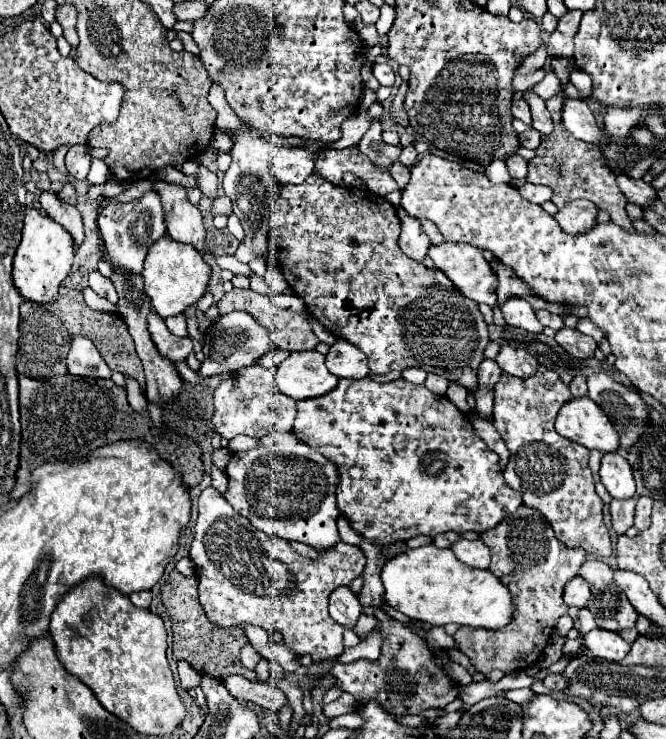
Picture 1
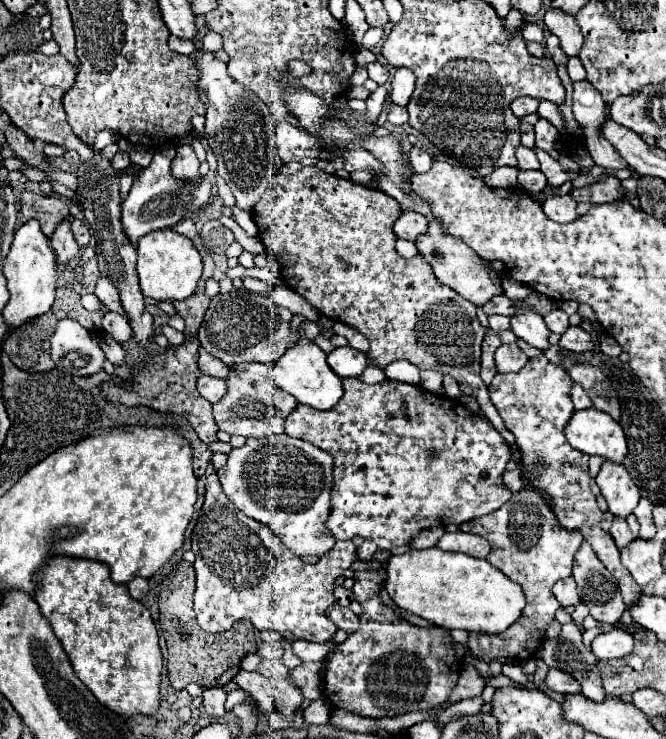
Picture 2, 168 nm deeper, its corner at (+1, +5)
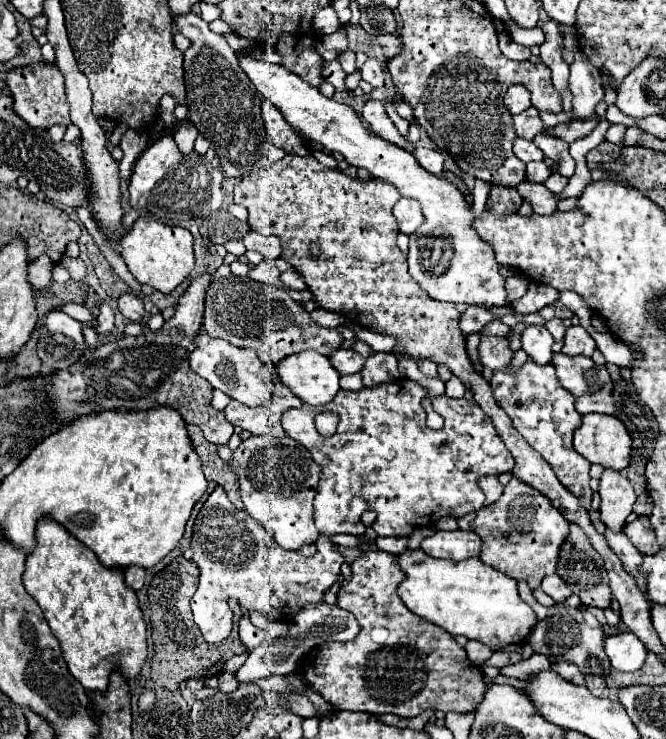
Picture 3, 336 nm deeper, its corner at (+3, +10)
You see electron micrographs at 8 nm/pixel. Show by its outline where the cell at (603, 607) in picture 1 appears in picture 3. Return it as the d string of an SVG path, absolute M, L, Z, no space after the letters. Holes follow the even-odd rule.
M570 525L570 535L562 545L562 553L560 553L560 563L558 563L558 571L556 571L572 589L572 593L576 593L582 603L592 605L592 607L600 607L600 609L608 609L612 603L612 593L610 593L610 585L606 583L606 569L604 569L604 559L594 551L594 547L590 545L586 533L582 529L578 529L576 525Z

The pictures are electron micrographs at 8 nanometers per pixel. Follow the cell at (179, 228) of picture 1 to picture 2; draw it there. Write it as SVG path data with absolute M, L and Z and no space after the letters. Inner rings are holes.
M184 144L176 148L176 158L172 162L172 174L182 180L196 180L198 178L200 160L196 158L192 146Z

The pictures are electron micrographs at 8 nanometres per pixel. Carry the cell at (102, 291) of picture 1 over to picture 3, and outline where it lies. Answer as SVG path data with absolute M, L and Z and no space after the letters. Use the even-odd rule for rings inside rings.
M124 291L122 295L118 295L116 303L118 303L118 311L120 311L126 319L138 321L140 317L144 317L144 303L142 303L142 299L138 299L134 293Z

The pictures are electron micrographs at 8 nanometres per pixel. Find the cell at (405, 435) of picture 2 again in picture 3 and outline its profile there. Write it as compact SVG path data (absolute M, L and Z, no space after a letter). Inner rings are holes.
M398 379L392 383L362 387L360 391L340 389L340 393L334 397L334 401L330 401L330 405L302 405L284 411L284 431L292 439L302 443L306 449L310 449L314 461L318 461L318 465L322 467L318 493L314 497L314 521L320 535L362 535L366 529L362 523L364 511L376 511L376 521L372 527L378 537L410 535L414 527L430 525L446 515L460 519L466 513L480 511L484 507L486 497L478 489L478 477L512 471L514 457L510 457L510 451L498 437L490 417L486 417L486 413L482 413L482 409L474 401L452 399L446 395L434 397L432 405L434 411L444 419L444 427L432 431L426 425L426 411L420 403L424 395L426 391L418 383L410 379ZM324 411L332 411L340 417L338 431L332 437L320 437L314 425L314 417Z

